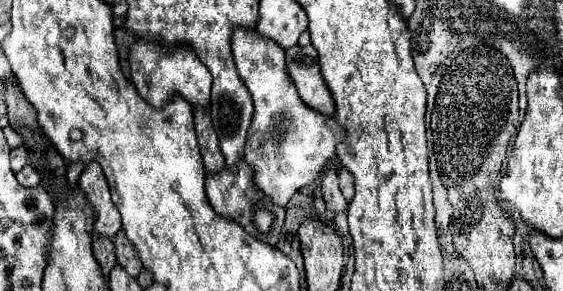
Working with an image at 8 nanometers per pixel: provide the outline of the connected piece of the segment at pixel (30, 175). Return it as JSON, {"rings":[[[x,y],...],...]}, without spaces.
{"rings":[[[25,165],[19,173],[17,173],[17,181],[23,185],[23,187],[35,187],[41,183],[41,177],[39,173],[31,167],[31,165]]]}

